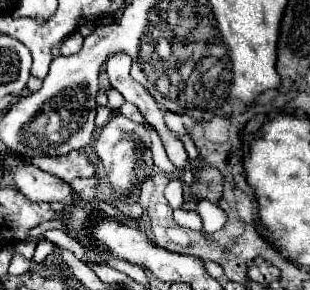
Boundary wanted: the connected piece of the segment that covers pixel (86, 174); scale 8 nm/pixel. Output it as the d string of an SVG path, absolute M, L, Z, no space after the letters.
M82 150L70 152L68 156L58 156L58 158L40 158L32 160L34 166L38 166L44 172L50 172L64 182L70 182L74 178L90 178L94 176L94 164L88 160L88 156Z

